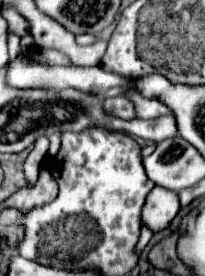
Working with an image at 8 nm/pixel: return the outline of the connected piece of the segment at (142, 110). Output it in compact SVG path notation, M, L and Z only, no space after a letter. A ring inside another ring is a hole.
M135 87L125 91L125 97L135 105L135 117L137 119L153 119L153 117L161 117L161 115L169 115L169 107L157 99L145 99L137 93Z

